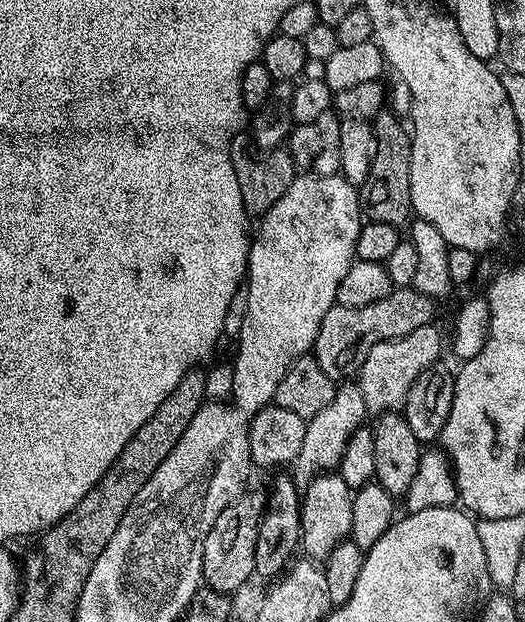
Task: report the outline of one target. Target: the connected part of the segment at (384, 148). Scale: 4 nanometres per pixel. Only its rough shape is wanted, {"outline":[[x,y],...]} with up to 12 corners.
{"outline":[[372,118],[377,157],[359,187],[368,220],[401,227],[414,212],[411,133]]}

